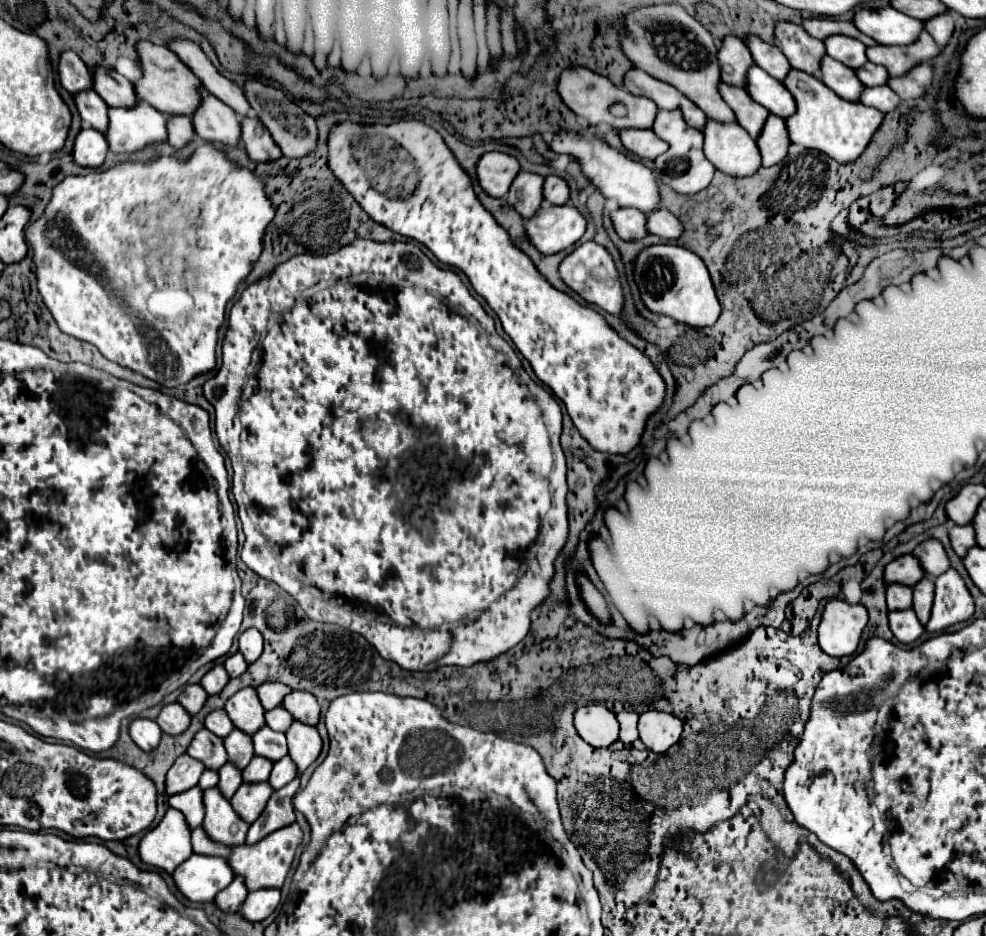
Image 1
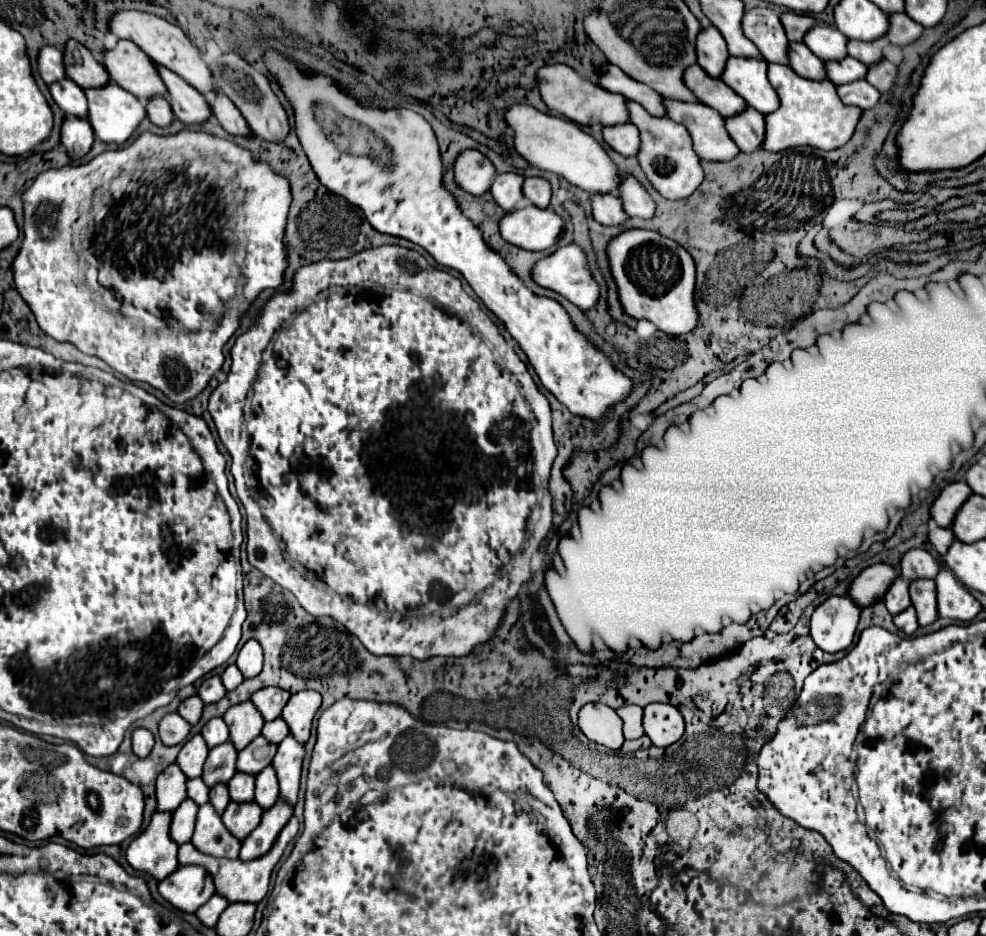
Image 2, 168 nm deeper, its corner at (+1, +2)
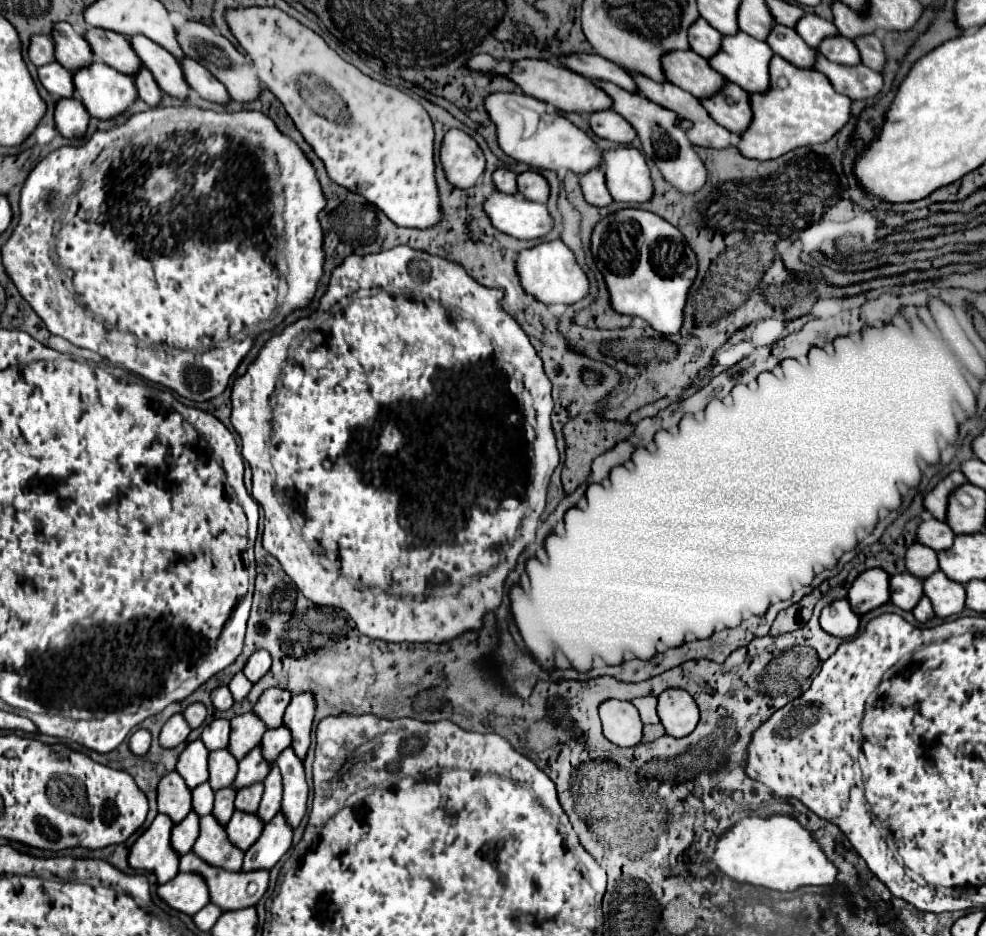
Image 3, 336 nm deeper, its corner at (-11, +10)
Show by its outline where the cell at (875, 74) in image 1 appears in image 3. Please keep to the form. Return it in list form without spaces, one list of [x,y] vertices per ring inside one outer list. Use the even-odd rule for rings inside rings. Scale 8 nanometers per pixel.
[[[841,35],[825,39],[819,45],[819,51],[823,53],[823,57],[827,57],[829,61],[839,63],[839,65],[855,67],[855,65],[861,63],[861,55],[859,55],[855,43],[849,41],[849,39],[845,39],[845,37],[841,37]]]

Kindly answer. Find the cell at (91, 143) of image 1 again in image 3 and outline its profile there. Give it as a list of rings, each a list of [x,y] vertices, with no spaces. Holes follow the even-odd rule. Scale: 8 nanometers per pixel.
[[[61,99],[55,107],[57,131],[67,139],[77,139],[87,133],[89,113],[79,99]]]

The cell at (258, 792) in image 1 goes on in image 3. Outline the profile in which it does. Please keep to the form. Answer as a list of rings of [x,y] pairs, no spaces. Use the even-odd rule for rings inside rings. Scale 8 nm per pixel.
[[[235,811],[231,821],[227,823],[227,835],[231,835],[231,841],[243,851],[247,851],[261,835],[263,831],[263,821],[257,813],[245,813],[245,811]]]

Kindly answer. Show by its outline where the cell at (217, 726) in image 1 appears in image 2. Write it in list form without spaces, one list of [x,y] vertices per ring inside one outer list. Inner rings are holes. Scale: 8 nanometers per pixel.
[[[215,717],[209,723],[205,723],[201,733],[203,733],[203,739],[205,739],[209,749],[217,747],[217,745],[221,745],[221,743],[225,743],[229,739],[229,729],[227,729],[227,725],[225,725],[225,721],[221,717]]]

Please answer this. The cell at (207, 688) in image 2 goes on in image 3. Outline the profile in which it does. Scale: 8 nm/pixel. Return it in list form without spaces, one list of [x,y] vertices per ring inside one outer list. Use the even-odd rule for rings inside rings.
[[[221,685],[221,687],[215,687],[211,691],[211,701],[215,705],[215,709],[229,709],[235,701],[233,701],[233,695],[229,691],[227,685]]]

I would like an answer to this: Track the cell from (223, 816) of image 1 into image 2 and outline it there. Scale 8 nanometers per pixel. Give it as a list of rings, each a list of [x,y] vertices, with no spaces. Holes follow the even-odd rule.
[[[205,803],[199,807],[195,833],[191,843],[199,851],[211,857],[225,857],[225,859],[237,859],[241,843],[227,831],[217,811],[211,807],[211,803]]]

